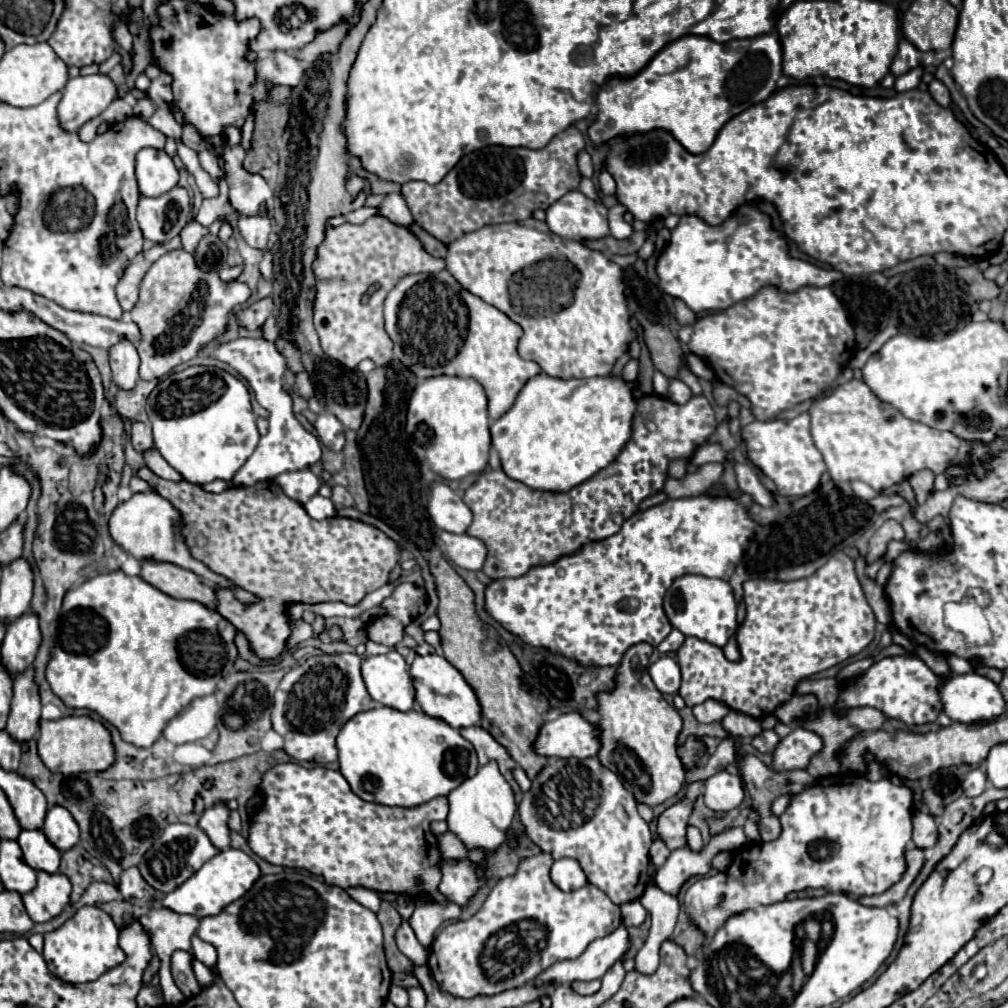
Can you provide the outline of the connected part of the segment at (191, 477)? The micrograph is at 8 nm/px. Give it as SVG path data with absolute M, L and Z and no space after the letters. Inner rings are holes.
M191 366L161 380L149 394L147 416L153 424L155 448L191 484L209 484L215 480L231 482L235 472L245 464L259 442L259 432L255 426L257 416L253 414L247 386L215 366Z

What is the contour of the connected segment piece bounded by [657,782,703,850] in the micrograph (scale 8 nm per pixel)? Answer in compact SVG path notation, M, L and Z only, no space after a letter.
M695 782L693 786L687 788L685 796L679 802L675 802L673 806L669 806L657 818L657 834L665 842L665 846L669 850L677 850L677 848L683 848L685 846L687 820L689 820L689 816L693 812L695 800L699 798L701 792L703 792L701 782Z

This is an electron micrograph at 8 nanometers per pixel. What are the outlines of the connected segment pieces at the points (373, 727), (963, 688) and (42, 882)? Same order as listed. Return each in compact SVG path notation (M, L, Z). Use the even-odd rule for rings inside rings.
M373 708L367 712L355 714L337 734L337 750L339 750L339 764L341 774L349 782L351 790L369 802L379 802L387 806L419 806L423 802L429 802L437 796L447 796L451 790L455 790L463 780L475 776L479 770L477 766L477 754L473 746L459 734L459 730L451 728L443 720L431 718L425 712L409 710L399 712L393 708Z
M975 672L955 674L941 688L945 714L953 722L987 722L1005 712L1005 700L995 682Z
M37 872L37 886L23 896L25 910L33 922L49 922L59 916L69 902L71 884L63 874Z

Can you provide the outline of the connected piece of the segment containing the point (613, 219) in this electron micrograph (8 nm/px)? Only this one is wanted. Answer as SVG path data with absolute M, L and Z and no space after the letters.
M617 204L615 208L609 210L609 230L611 230L611 236L619 238L619 240L625 240L633 234L631 224L623 220L623 212L625 212L625 206L621 206L621 204Z

